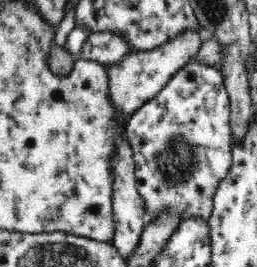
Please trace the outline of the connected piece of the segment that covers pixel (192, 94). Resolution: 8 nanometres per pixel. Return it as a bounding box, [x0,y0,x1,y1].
[128,60,232,219]

